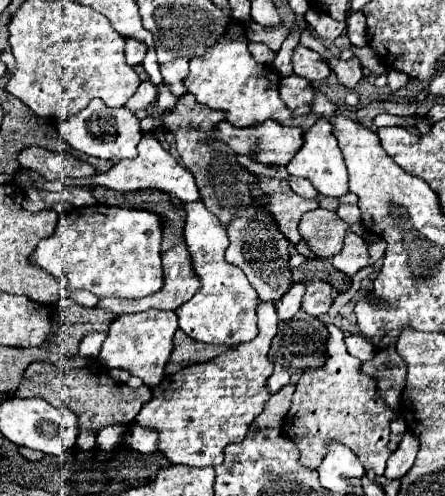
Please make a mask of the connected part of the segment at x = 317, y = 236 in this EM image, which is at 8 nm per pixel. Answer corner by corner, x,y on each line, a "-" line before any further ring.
322,207
304,213
304,217
300,219
302,239
308,243
312,253
320,259
330,259
338,251
342,251
346,233
356,233
356,235
364,237
366,229
362,223
348,225
334,211
328,211

